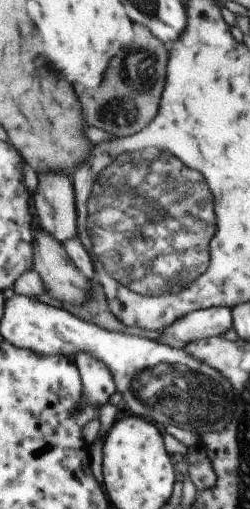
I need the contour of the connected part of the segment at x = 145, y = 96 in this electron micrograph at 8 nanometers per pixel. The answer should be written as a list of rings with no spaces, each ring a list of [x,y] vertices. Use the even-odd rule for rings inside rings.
[[[133,24],[132,31],[132,41],[124,47],[122,55],[112,59],[102,89],[88,97],[84,93],[80,95],[82,107],[86,109],[86,121],[116,138],[137,133],[150,123],[150,119],[156,113],[158,97],[164,83],[164,45],[158,39],[154,39],[142,25]]]

